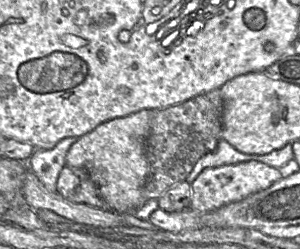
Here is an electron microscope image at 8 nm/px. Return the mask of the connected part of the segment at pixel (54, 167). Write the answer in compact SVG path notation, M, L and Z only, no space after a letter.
M68 137L60 140L52 149L36 149L28 159L29 169L49 192L57 192L57 180L66 165L66 154L77 139L77 137Z

